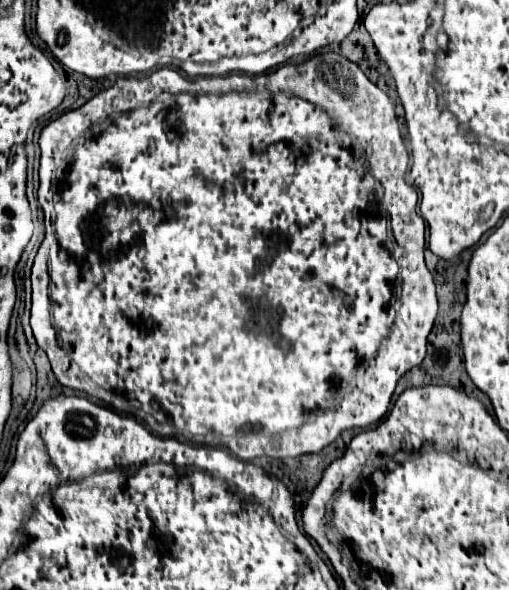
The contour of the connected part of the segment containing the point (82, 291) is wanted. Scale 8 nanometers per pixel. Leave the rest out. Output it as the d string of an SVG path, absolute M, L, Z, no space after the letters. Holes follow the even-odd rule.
M319 53L311 59L307 59L303 65L283 65L277 71L255 75L255 77L229 75L229 77L189 79L189 77L183 77L177 69L169 69L169 67L157 69L149 77L143 77L143 79L119 77L113 87L97 93L85 105L81 105L73 111L67 111L59 119L45 125L41 131L41 137L39 137L39 147L41 147L41 169L39 169L41 185L39 185L37 197L39 197L39 205L45 211L45 227L47 229L45 229L45 241L41 243L41 247L37 251L37 257L33 263L33 273L31 273L33 307L31 307L30 326L35 339L37 339L37 345L47 353L53 373L61 385L81 391L89 397L97 397L101 401L105 399L103 395L107 395L105 403L111 409L115 409L119 413L133 415L139 421L145 421L145 417L153 417L153 421L149 419L145 423L151 425L151 429L155 429L155 433L161 437L179 437L179 439L185 439L187 443L195 443L195 445L225 447L241 461L251 461L261 455L267 455L273 459L285 459L285 457L299 457L305 453L319 453L323 447L333 443L341 435L341 431L351 429L351 427L367 427L373 421L379 421L389 409L389 401L393 397L397 379L423 361L427 335L429 335L435 315L437 315L437 295L435 295L433 275L429 273L429 269L425 267L425 261L423 261L425 223L415 211L417 191L415 191L415 187L407 185L403 179L403 175L407 171L409 155L405 151L405 145L403 145L403 139L399 133L395 105L391 103L387 93L383 93L375 83L371 83L367 79L367 75L355 63L347 61L343 55ZM245 429L251 429L253 433L259 431L259 433L271 435L271 437L249 437L249 435L245 435Z

